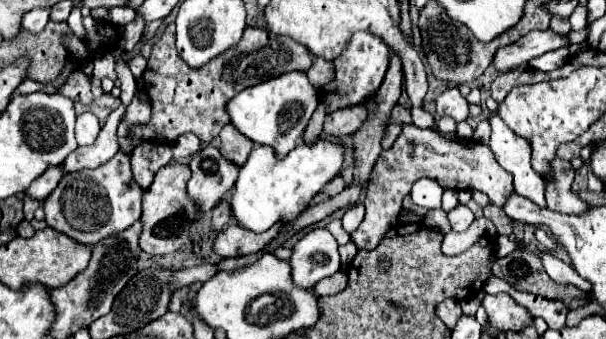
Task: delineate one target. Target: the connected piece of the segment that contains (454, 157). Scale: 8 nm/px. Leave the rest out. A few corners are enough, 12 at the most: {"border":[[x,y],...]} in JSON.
{"border":[[403,125],[373,165],[351,233],[373,251],[411,185],[479,189],[503,205],[511,175],[481,143]]}

